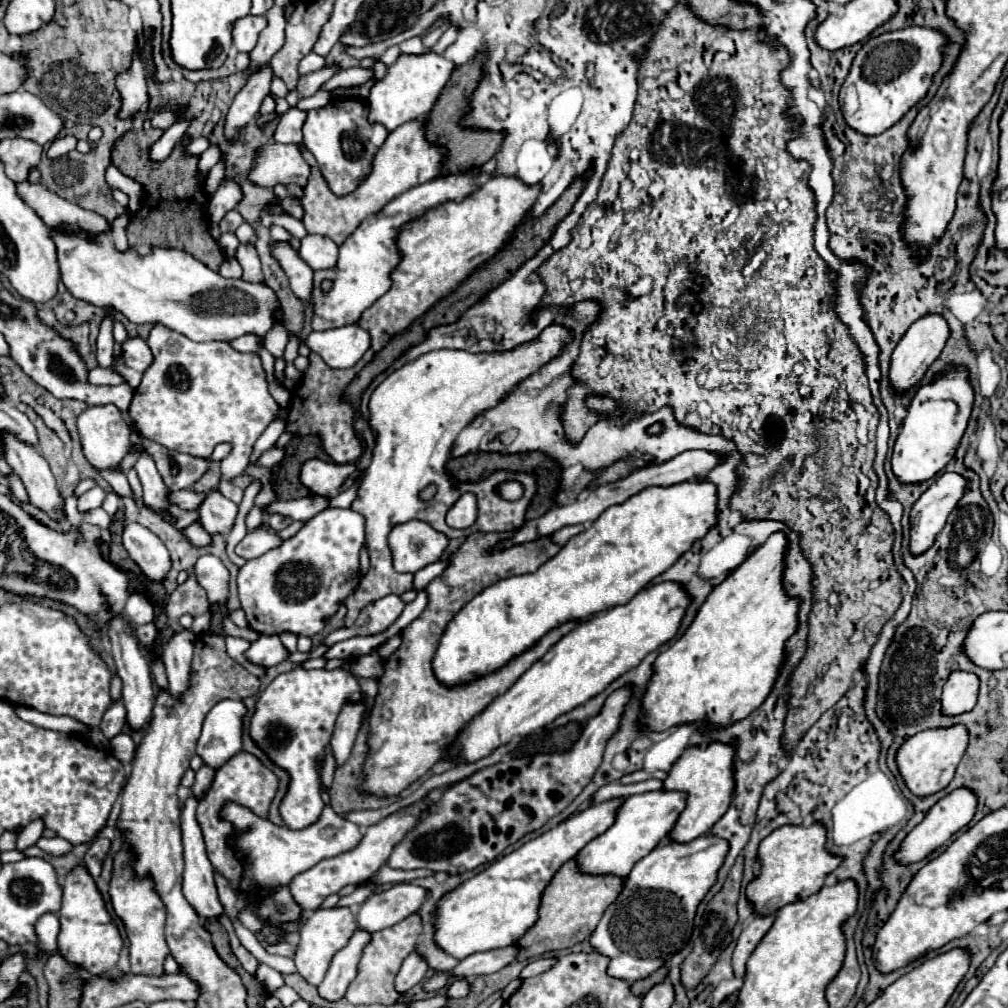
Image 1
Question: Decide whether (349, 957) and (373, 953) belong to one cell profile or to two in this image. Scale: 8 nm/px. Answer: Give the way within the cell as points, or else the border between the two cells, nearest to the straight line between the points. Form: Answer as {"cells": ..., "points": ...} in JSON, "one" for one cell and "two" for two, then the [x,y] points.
{"cells":"two","points":[[345,997],[349,985],[357,976],[358,964],[361,960],[361,955],[363,955],[365,945],[371,940],[371,934]]}

